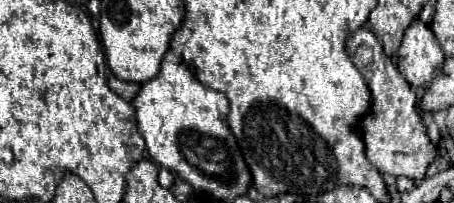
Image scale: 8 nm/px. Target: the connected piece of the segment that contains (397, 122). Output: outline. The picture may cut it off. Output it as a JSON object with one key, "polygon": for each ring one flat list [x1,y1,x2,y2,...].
{"polygon":[[359,28,347,40,347,52,365,78,373,104,369,116,363,120,363,138,365,138,365,154,369,162,381,172,391,176,405,176,411,180,425,178,429,164,437,158,437,145,431,142,427,134,427,126,417,108,417,94,411,90,407,80,399,74,397,66,383,52,383,46,373,36,371,30]]}

